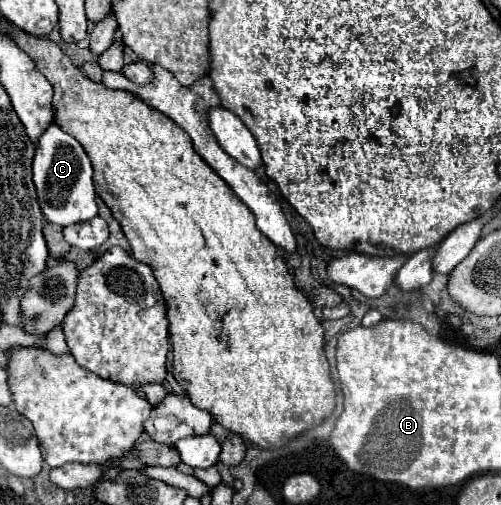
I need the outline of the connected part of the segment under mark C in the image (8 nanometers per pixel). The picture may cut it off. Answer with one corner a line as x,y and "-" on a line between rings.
50,125
46,133
42,133
36,155
34,155
34,185
38,191
38,203
44,213
44,217
50,223
82,223
90,221
98,215
96,205
96,193
94,193
94,181
92,181
92,165
82,149
82,145
68,133
64,133
58,125

